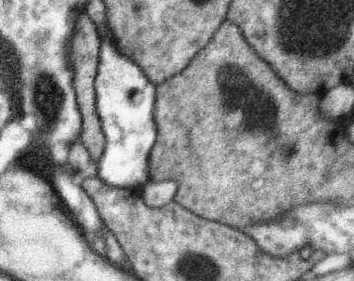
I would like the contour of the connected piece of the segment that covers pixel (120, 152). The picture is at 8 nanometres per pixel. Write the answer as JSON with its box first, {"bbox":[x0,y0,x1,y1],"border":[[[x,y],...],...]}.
{"bbox":[96,33,159,189],"border":[[[106,33],[101,38],[96,76],[96,109],[102,120],[106,140],[105,152],[97,162],[97,177],[106,184],[121,189],[138,189],[150,182],[152,152],[159,141],[159,88],[145,74],[144,68],[128,55],[123,55],[115,43],[115,36]]]}

